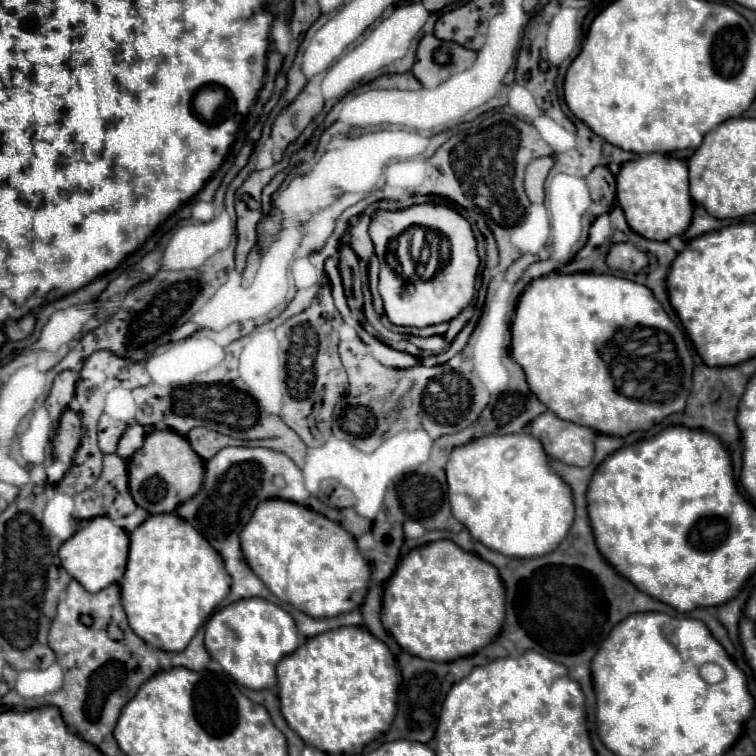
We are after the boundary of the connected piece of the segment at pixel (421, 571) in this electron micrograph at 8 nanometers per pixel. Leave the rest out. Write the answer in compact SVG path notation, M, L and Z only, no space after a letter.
M437 540L411 550L397 566L395 574L385 584L383 596L383 626L395 636L399 646L413 656L451 662L471 656L485 648L501 630L505 620L505 586L493 564L465 552L451 540Z

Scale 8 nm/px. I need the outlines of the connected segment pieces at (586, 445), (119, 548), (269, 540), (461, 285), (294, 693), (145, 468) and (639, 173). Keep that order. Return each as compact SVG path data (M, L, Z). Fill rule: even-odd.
M553 412L537 416L527 428L541 440L545 452L569 466L589 466L593 460L595 430L557 418Z
M99 516L81 524L81 528L61 546L61 566L87 590L99 592L115 582L119 582L127 568L127 554L129 554L129 534L115 526L111 518Z
M279 498L261 502L241 532L241 548L251 570L281 602L287 602L313 618L331 618L357 610L369 590L371 568L369 562L361 556L355 538L341 524L331 522L325 516L321 518L319 514L295 502Z
M417 204L417 206L409 206L405 210L395 210L395 212L379 210L379 212L375 212L375 216L371 220L369 234L373 238L375 252L381 260L379 292L381 292L383 304L385 304L385 314L387 314L391 324L425 328L425 326L433 326L433 324L453 320L463 308L467 308L471 304L473 294L475 294L475 280L477 280L477 272L479 272L481 262L479 262L479 256L477 256L477 242L473 238L471 224L459 212L455 212L453 208L447 208L447 206L437 206L437 204ZM411 226L437 230L449 242L447 264L443 264L443 268L439 268L433 274L433 278L429 278L429 280L411 282L411 280L399 276L397 272L393 272L391 266L387 264L387 260L385 260L387 252L389 252L389 242Z
M343 626L323 632L277 664L281 714L307 746L327 754L357 754L365 744L375 740L377 734L387 732L397 712L397 686L400 683L395 656L385 642L377 640L363 626Z
M155 430L145 438L145 444L129 458L129 490L137 506L149 514L175 512L179 504L193 498L203 484L205 462L193 452L187 438L173 430Z
M641 154L621 166L617 174L617 200L625 218L637 234L649 240L669 240L683 234L693 218L693 200L689 196L687 162L669 154Z

